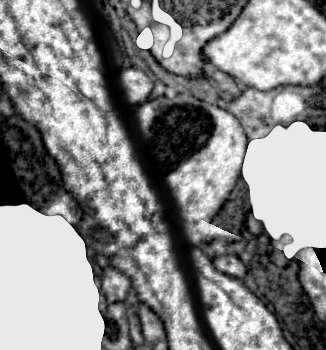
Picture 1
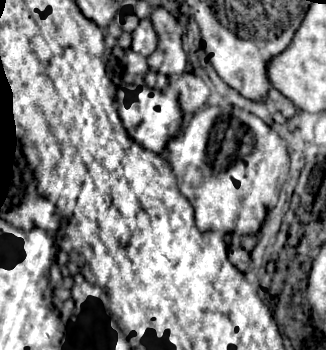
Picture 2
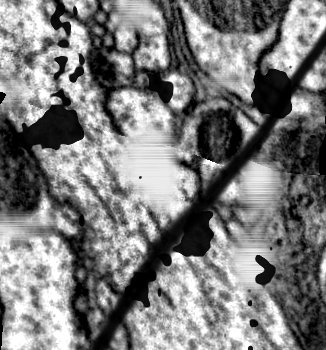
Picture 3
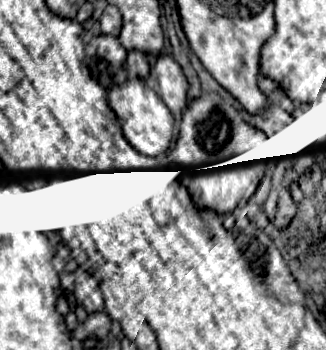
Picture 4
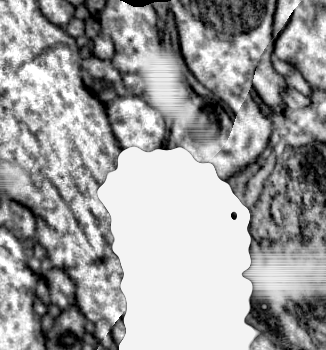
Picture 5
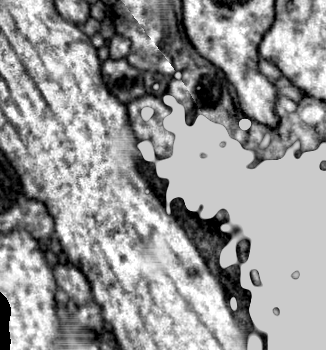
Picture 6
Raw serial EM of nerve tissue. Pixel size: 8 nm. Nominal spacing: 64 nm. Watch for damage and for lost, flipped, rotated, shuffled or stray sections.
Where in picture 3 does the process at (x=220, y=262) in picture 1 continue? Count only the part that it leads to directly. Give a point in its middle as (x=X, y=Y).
(x=240, y=234)

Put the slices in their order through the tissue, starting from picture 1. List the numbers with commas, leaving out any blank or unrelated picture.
1, 2, 3, 4, 5, 6

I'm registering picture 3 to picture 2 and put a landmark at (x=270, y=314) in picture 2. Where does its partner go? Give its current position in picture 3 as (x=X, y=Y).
(x=274, y=296)

